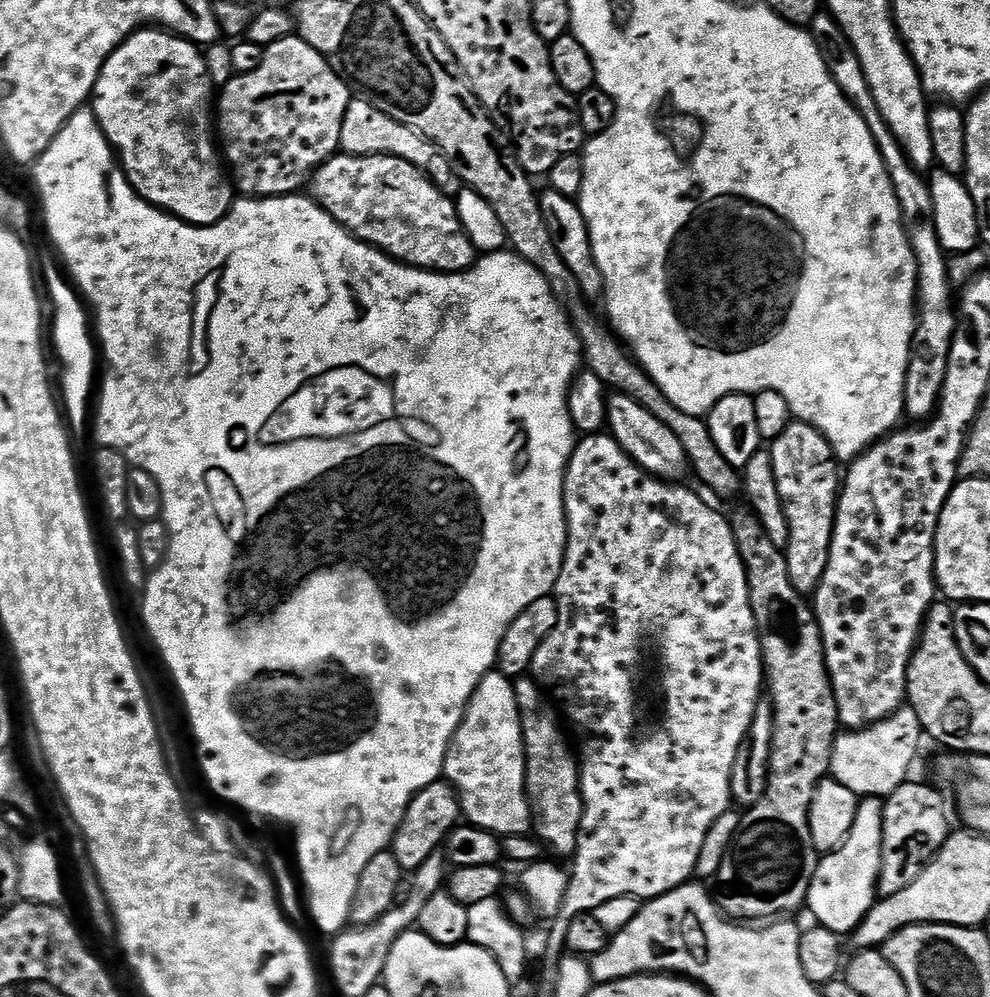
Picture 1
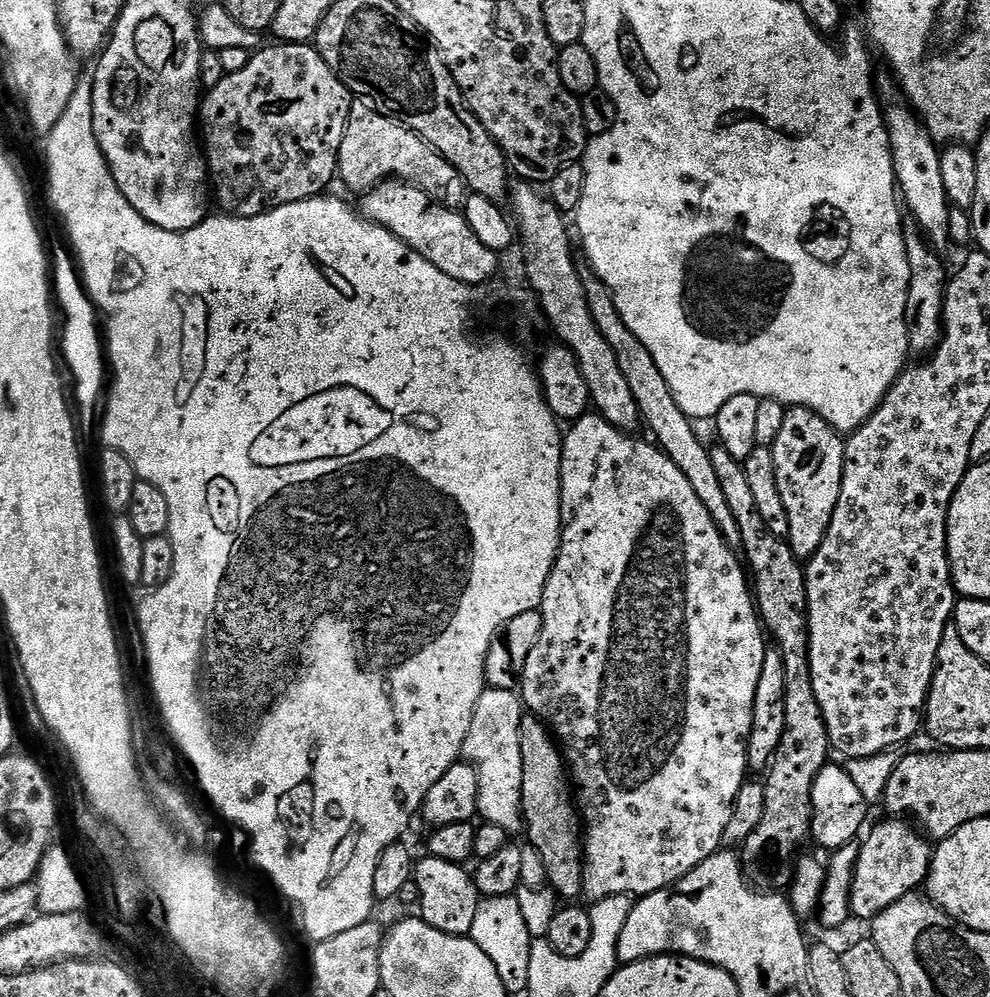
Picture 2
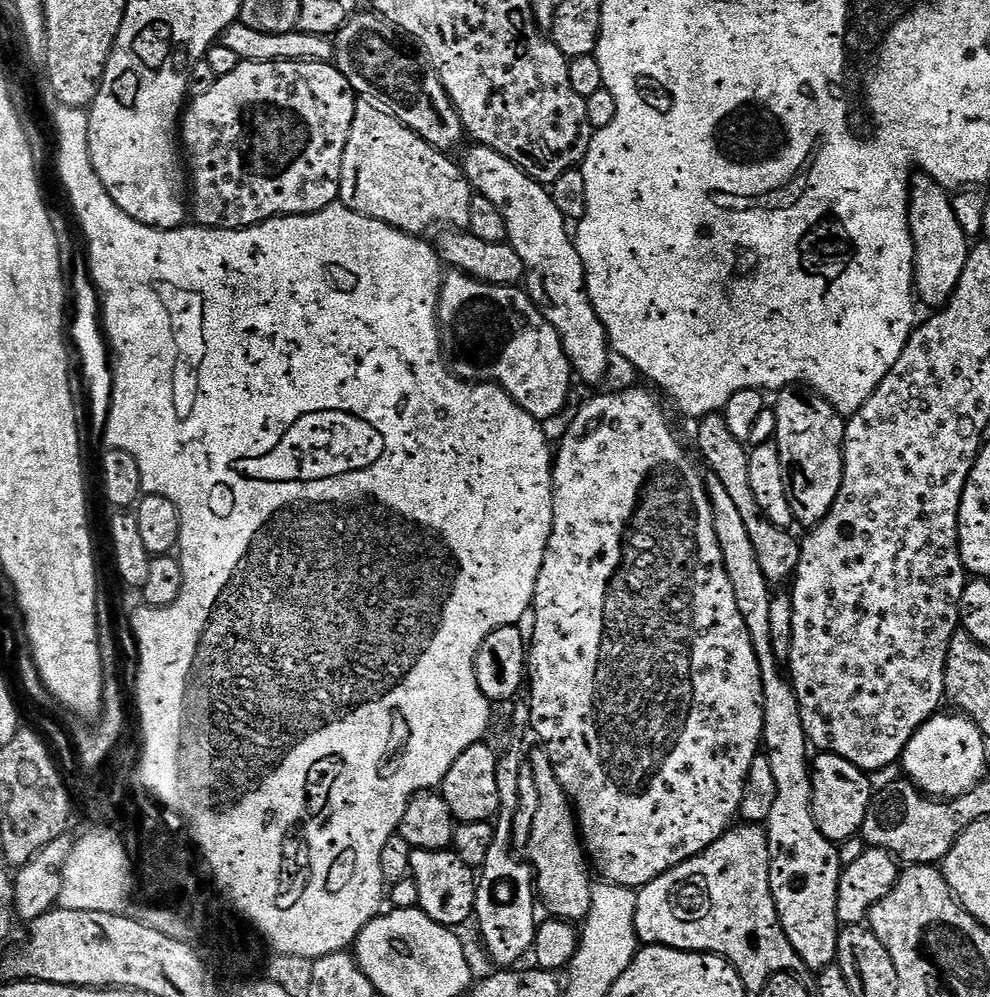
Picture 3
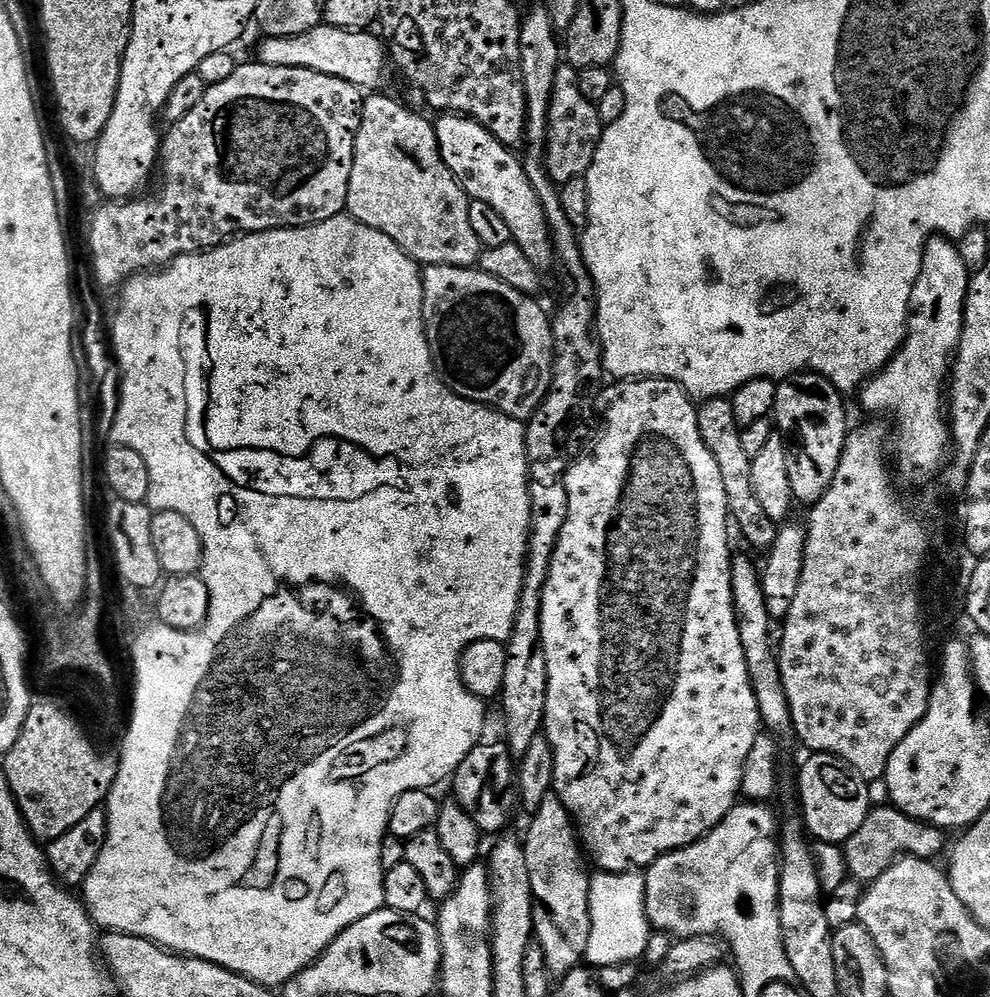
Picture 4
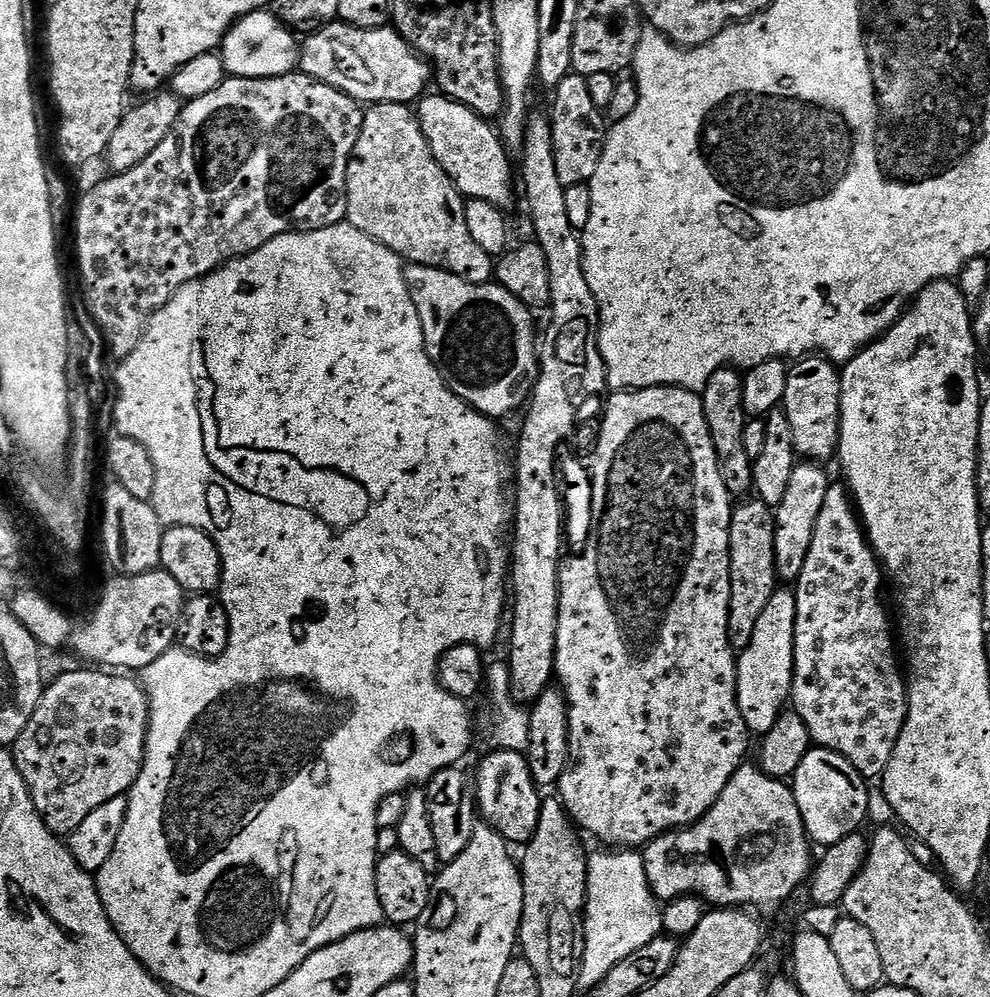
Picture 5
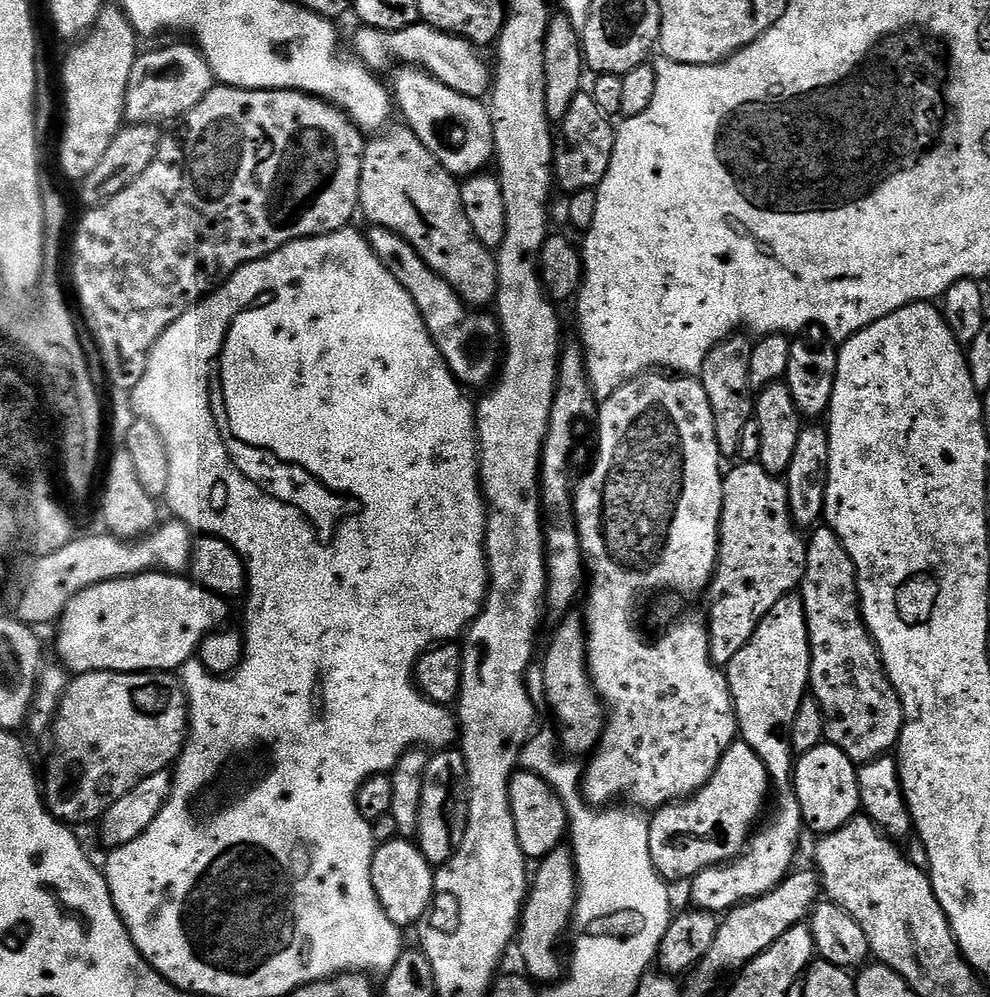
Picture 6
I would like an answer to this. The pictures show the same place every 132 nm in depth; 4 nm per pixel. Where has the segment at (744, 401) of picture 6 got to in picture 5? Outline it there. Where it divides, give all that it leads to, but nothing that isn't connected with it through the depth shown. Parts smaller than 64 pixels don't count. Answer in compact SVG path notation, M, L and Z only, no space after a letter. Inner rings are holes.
M719 368L706 382L702 399L708 429L716 447L716 454L722 461L724 484L733 497L744 498L753 491L752 466L753 460L747 456L743 449L743 432L746 423L744 407L742 406L743 375L734 368ZM747 492L749 492L747 494ZM745 495L745 496L744 496ZM744 496L744 497L740 497Z

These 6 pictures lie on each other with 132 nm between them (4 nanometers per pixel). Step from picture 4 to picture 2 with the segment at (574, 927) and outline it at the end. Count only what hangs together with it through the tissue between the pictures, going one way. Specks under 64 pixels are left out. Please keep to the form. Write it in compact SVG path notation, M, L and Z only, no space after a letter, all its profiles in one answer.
M525 715L520 723L518 746L522 746L522 824L528 828L527 843L538 850L542 862L546 866L548 884L560 896L565 896L565 901L572 902L584 890L584 845L582 843L582 820L578 815L577 805L574 803L574 792L570 787L570 777L562 755L562 749L554 739L549 727L535 716Z

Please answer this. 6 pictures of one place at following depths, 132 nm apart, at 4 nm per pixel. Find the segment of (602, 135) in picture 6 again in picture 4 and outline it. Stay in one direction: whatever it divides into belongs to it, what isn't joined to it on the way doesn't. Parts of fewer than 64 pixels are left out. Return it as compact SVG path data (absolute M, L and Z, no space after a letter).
M561 63L556 75L556 85L552 95L552 105L548 115L548 143L546 163L550 178L558 186L570 182L570 178L587 177L598 150L602 125L596 105L591 104L578 90L579 71L571 64Z

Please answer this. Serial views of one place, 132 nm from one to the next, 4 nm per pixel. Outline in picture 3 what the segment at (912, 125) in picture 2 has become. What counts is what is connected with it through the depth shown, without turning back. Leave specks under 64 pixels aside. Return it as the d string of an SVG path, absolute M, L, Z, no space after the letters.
M923 174L913 175L908 194L908 225L912 235L912 245L916 251L914 261L914 292L932 307L939 310L948 303L958 286L958 278L962 278L962 270L966 270L966 258L970 251L970 239L962 230L955 218L952 196L949 189L943 188L936 180Z

